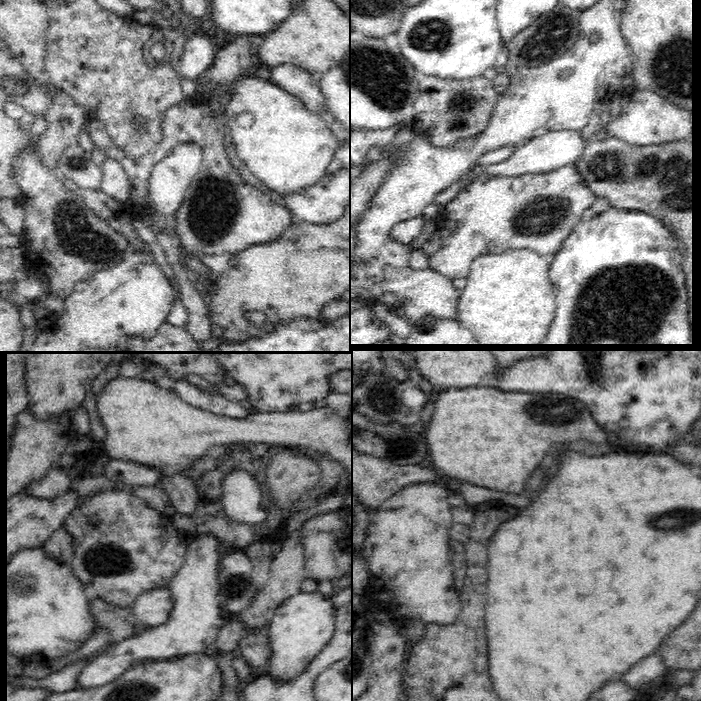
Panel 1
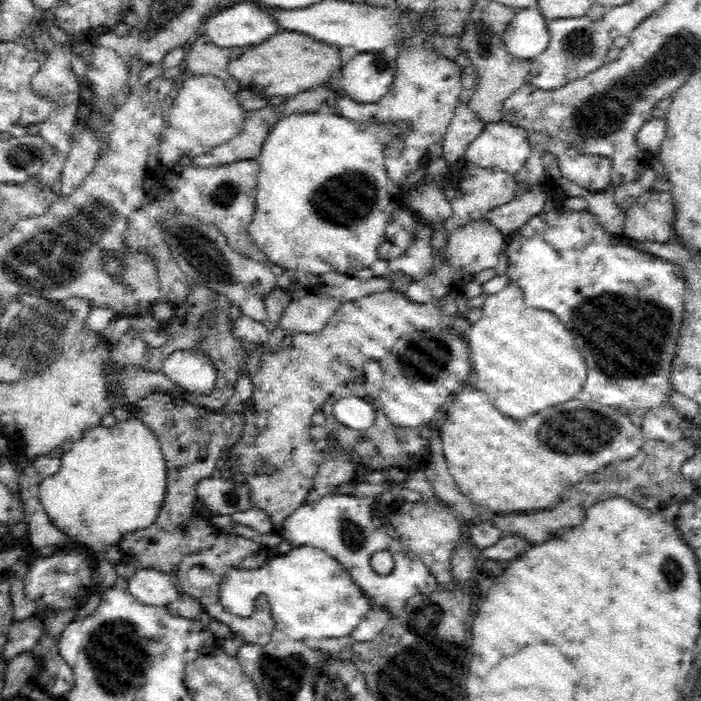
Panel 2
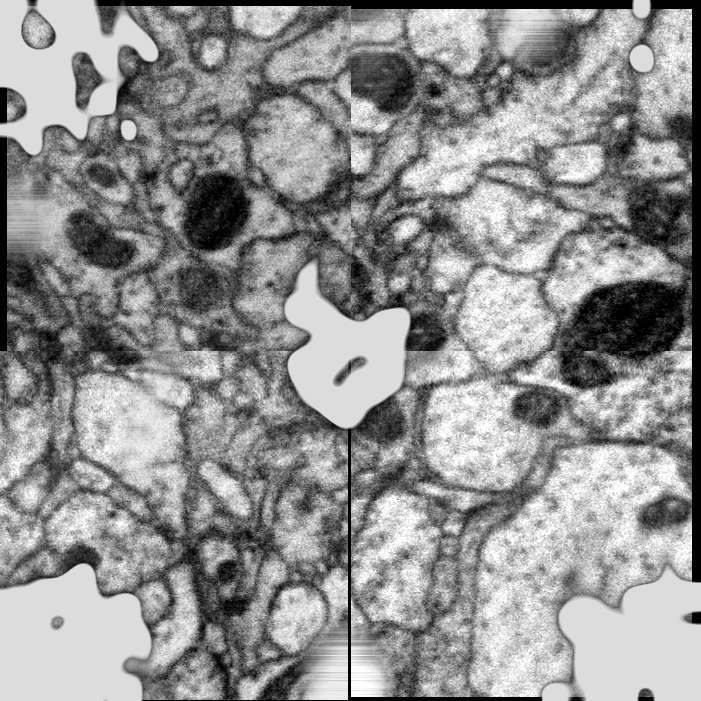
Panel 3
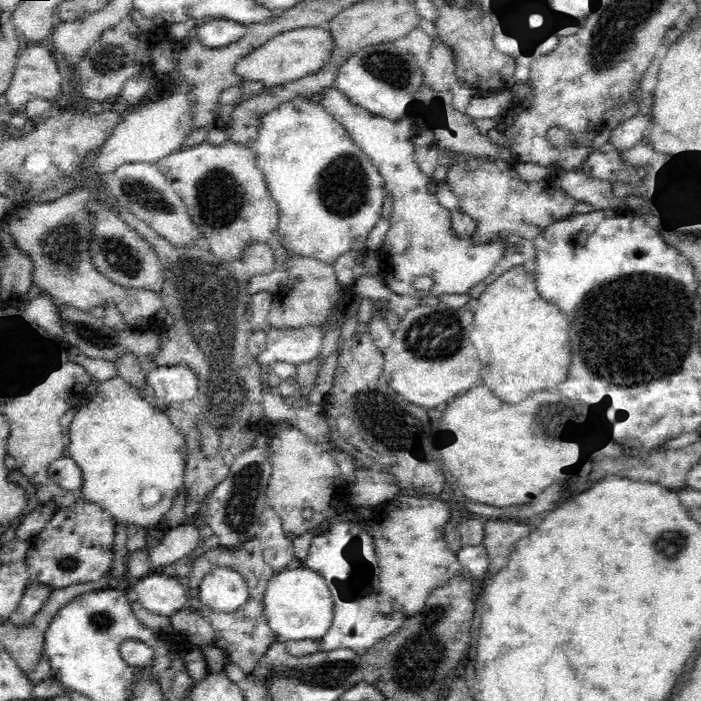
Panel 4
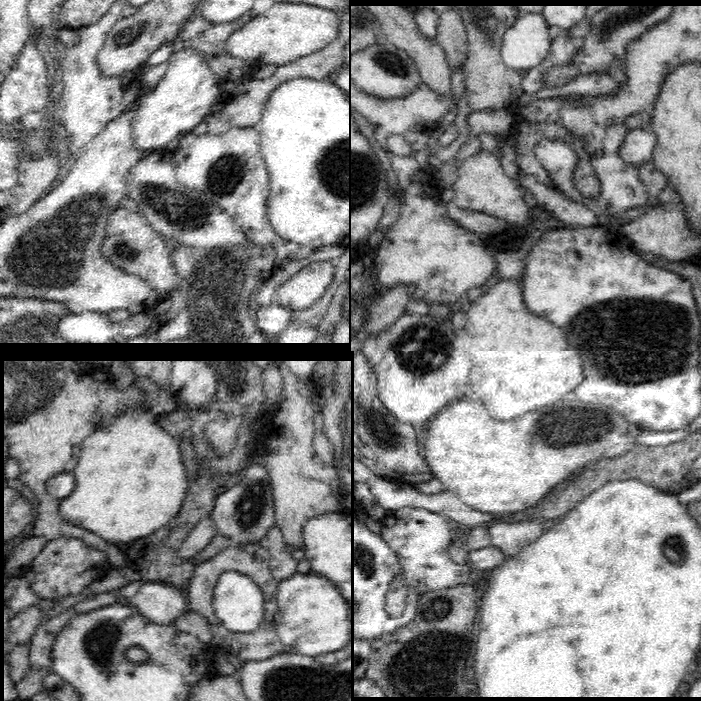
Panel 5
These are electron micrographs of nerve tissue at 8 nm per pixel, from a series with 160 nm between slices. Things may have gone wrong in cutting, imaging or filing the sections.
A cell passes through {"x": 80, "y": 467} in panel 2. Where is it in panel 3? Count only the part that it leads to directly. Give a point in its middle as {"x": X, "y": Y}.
{"x": 120, "y": 426}

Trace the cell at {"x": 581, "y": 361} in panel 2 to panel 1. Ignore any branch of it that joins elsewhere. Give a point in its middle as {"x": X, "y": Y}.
{"x": 509, "y": 303}

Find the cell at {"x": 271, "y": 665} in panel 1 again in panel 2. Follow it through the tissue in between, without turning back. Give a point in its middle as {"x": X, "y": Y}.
{"x": 311, "y": 595}

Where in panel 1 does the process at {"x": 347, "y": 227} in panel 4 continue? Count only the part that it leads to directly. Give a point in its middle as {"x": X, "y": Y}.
{"x": 288, "y": 148}

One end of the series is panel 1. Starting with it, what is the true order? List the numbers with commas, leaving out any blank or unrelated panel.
1, 3, 4, 5, 2

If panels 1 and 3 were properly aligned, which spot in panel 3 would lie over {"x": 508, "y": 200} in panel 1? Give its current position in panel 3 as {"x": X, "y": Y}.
{"x": 507, "y": 210}

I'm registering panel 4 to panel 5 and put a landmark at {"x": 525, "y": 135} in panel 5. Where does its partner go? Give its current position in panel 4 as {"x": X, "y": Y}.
{"x": 525, "y": 127}

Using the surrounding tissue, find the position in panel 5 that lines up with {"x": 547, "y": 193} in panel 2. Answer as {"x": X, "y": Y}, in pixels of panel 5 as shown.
{"x": 546, "y": 203}

